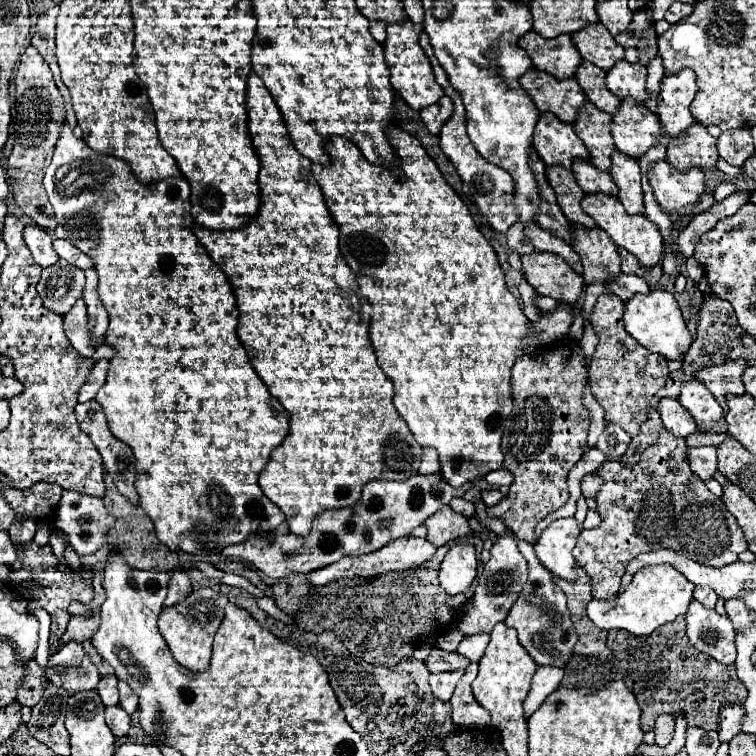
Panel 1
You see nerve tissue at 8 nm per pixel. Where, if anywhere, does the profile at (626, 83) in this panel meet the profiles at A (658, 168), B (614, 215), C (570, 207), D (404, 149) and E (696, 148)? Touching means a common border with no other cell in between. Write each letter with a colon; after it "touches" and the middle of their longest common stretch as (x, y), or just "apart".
A: apart
B: apart
C: apart
D: apart
E: apart

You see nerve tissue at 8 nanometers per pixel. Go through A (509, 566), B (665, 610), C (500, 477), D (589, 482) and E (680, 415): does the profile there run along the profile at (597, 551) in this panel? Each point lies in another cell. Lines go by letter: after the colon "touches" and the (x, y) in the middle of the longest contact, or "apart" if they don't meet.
A: apart
B: touches (603, 599)
C: apart
D: touches (600, 483)
E: touches (673, 434)

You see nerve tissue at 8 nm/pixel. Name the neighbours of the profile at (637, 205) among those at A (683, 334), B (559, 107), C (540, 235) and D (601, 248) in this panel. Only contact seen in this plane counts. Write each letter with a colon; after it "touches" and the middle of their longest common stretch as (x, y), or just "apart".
A: apart
B: apart
C: apart
D: apart

